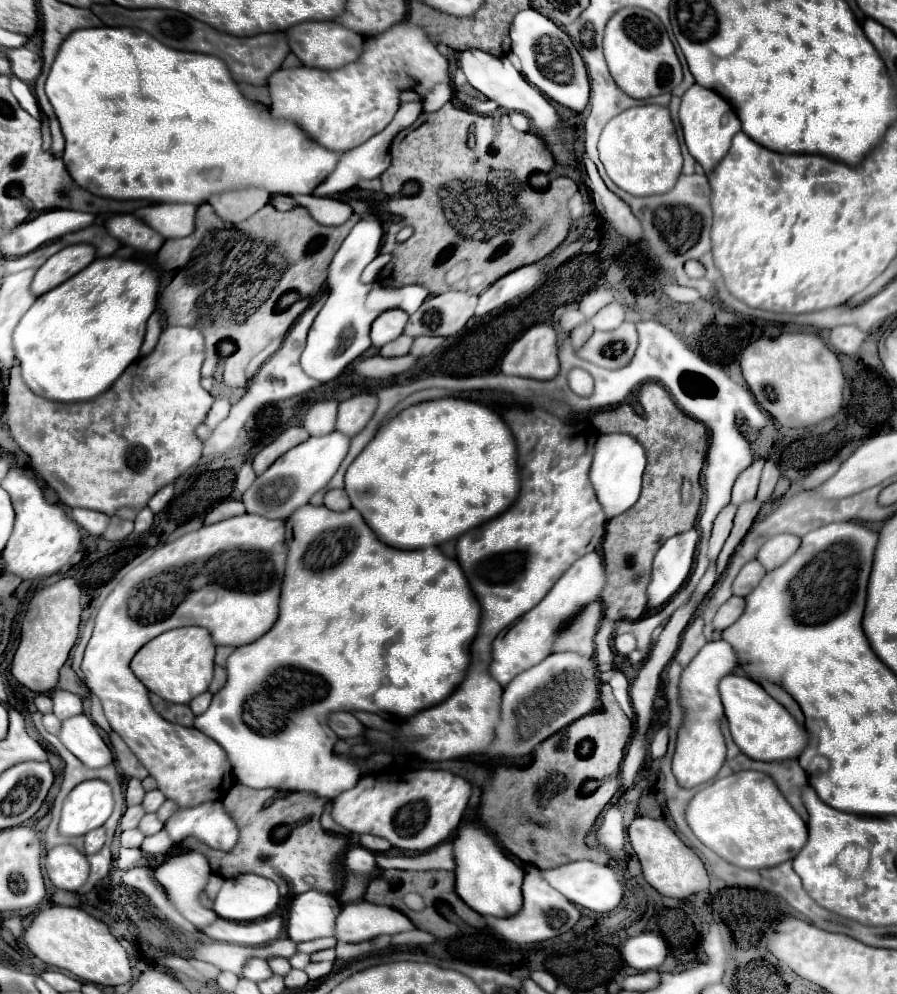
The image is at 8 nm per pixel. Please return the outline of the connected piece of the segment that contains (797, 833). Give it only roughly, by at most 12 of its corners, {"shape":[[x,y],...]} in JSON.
{"shape":[[772,777],[700,789],[686,821],[742,869],[790,861],[806,823]]}

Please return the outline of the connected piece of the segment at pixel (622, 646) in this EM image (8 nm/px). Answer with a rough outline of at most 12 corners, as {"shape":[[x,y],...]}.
{"shape":[[622,633],[614,639],[614,651],[628,657],[636,649],[636,637]]}

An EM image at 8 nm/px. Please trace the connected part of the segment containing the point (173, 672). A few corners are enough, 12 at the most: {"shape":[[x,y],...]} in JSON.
{"shape":[[202,627],[148,641],[130,669],[148,691],[190,703],[212,681]]}

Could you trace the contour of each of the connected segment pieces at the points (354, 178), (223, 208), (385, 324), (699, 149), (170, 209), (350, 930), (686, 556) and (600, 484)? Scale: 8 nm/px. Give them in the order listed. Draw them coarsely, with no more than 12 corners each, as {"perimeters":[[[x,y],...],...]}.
{"perimeters":[[[402,103],[384,131],[340,155],[316,187],[324,197],[376,179],[390,165],[390,145],[418,119],[422,103]],[[260,189],[212,195],[218,217],[240,223],[270,201]],[[384,311],[372,323],[376,349],[398,339],[406,327],[408,313]],[[692,85],[678,119],[706,173],[740,131],[734,107]],[[192,203],[146,205],[134,215],[146,219],[164,239],[194,231]],[[356,899],[342,909],[336,937],[360,943],[414,929],[404,913]],[[698,531],[674,535],[652,563],[648,599],[672,599],[692,569]],[[598,437],[590,481],[606,515],[610,491],[640,491],[644,449]]]}

